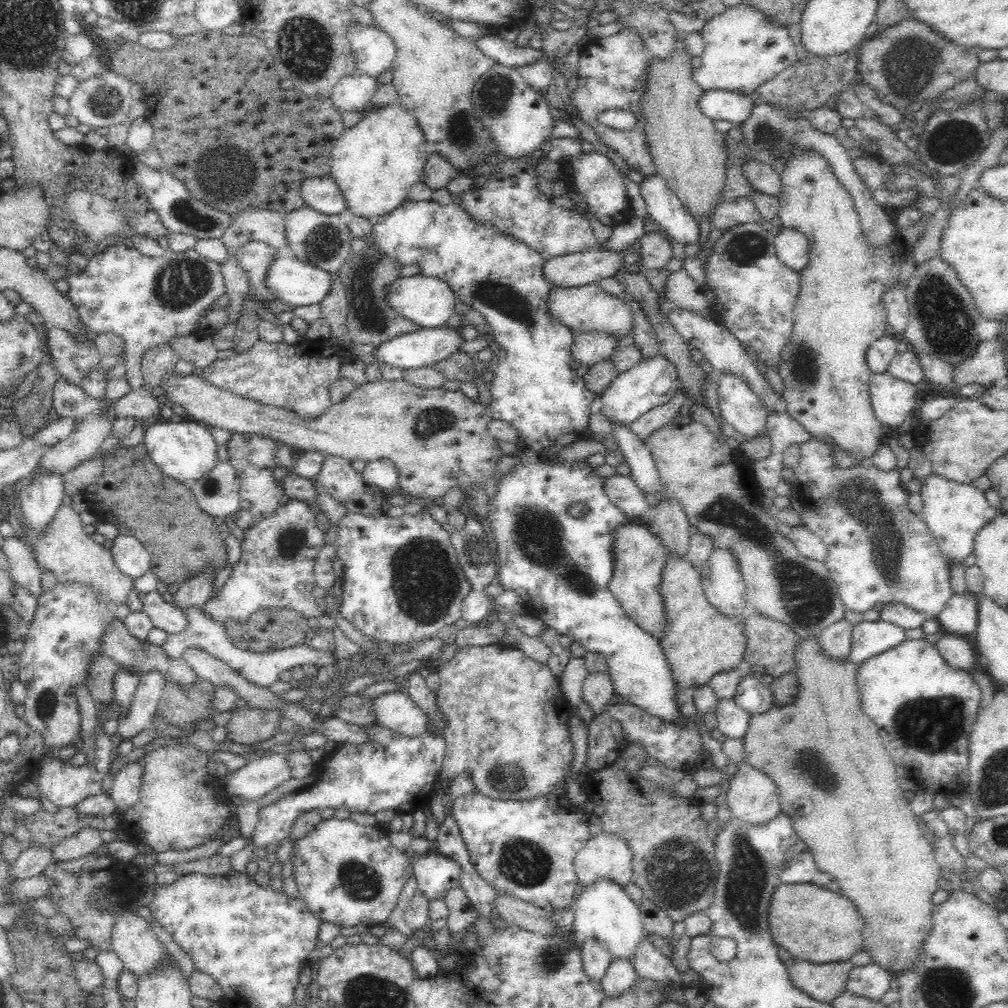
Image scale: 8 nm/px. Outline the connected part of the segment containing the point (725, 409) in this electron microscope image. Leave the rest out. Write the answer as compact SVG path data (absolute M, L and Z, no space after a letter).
M730 373L720 374L717 395L719 411L738 434L750 440L764 432L768 410L740 377Z

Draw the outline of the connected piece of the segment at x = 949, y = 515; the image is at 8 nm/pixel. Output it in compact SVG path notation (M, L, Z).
M934 473L922 481L920 495L924 503L921 518L949 562L952 560L963 562L968 554L972 554L974 540L980 528L988 525L988 522L1000 513L999 510L989 506L985 492L977 490L970 483L960 484L941 478Z

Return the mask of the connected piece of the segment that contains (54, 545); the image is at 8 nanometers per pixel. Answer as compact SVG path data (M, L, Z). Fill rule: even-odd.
M62 506L56 512L54 522L44 536L39 538L29 528L24 528L24 534L34 551L39 568L54 573L57 583L80 583L102 596L107 606L118 608L126 605L134 589L133 579L116 568L110 549L97 544L84 532L80 516L71 507Z

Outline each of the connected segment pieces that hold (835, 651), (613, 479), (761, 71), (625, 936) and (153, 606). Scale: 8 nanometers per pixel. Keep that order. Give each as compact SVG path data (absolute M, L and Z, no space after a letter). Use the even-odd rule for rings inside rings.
M841 618L838 622L830 624L818 635L821 650L834 660L846 660L850 654L852 632L853 624L847 619Z
M613 475L605 478L604 491L608 501L616 505L627 518L642 516L652 506L629 476Z
M747 4L728 8L706 22L700 32L705 41L702 64L692 68L690 75L704 90L732 90L748 95L797 62L797 48L787 28L771 24L762 12Z
M608 879L594 881L590 886L578 889L570 906L574 913L573 928L576 934L582 942L600 942L610 952L613 963L624 961L632 964L634 952L646 936L638 905L630 899L625 889Z
M154 590L154 592L148 592L146 596L144 596L144 613L151 618L151 623L154 628L159 628L160 630L164 630L168 635L169 634L178 634L183 630L186 630L188 619L186 615L183 614L178 608L173 606L173 602L164 602L162 600L162 596Z

